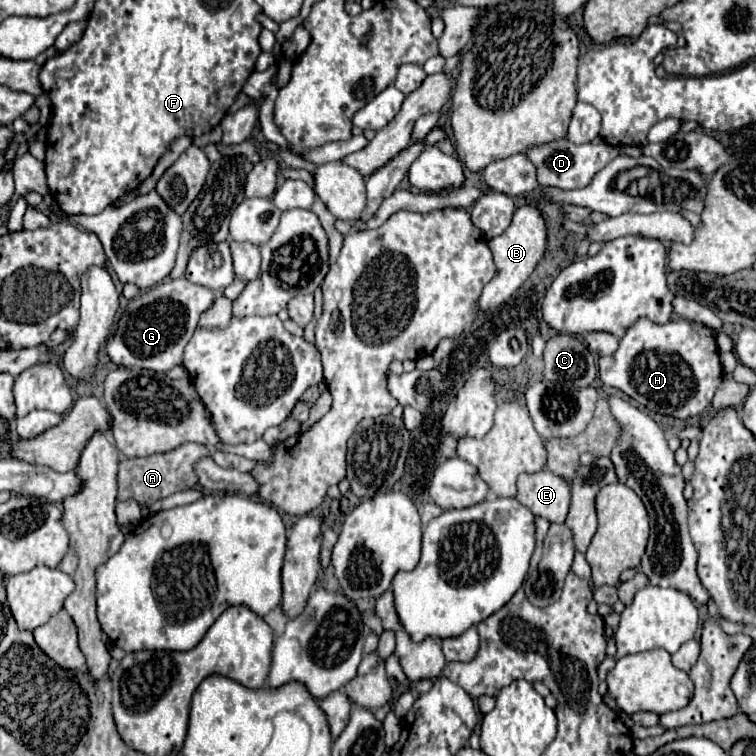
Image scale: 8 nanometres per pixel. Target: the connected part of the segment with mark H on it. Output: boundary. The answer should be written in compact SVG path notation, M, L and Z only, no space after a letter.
M640 319L640 323L628 329L628 335L620 339L620 347L614 355L600 357L598 371L606 387L624 391L648 411L682 421L700 417L712 403L712 397L724 379L716 333L702 323L690 323L684 319L674 319L664 327Z

